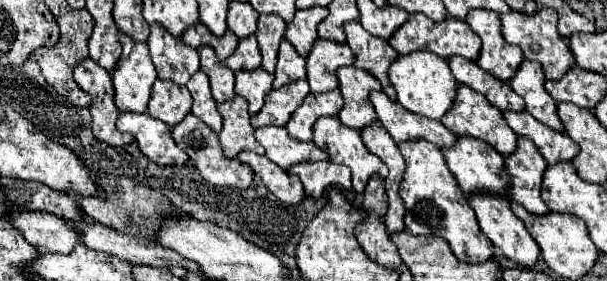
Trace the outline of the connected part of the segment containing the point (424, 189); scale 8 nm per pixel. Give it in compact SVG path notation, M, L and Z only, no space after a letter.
M406 141L400 143L400 151L406 161L406 171L398 191L406 203L406 231L412 235L442 237L450 245L452 253L464 263L484 263L492 259L494 245L480 231L466 195L456 187L456 179L452 179L452 173L444 163L442 149L428 141Z

